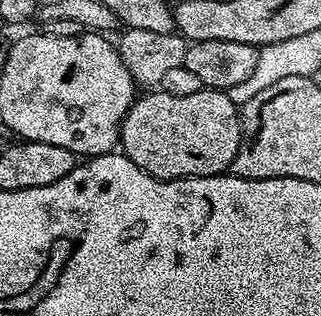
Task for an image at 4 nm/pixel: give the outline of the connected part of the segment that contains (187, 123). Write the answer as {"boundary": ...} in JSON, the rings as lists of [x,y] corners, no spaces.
{"boundary":[[[196,87],[193,93],[156,93],[160,91],[148,91],[145,95],[137,96],[128,109],[128,114],[124,117],[124,122],[120,125],[119,144],[125,157],[129,157],[142,171],[154,175],[159,181],[173,181],[179,177],[219,177],[227,174],[231,170],[234,159],[238,155],[240,146],[240,109],[228,98],[227,92],[223,89],[205,89]]]}

